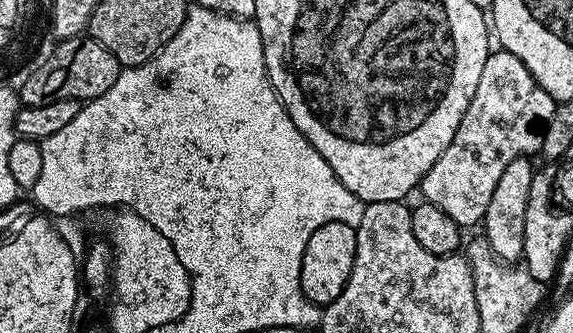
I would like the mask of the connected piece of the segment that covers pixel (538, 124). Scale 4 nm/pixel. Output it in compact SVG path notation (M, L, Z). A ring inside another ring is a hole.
M495 50L488 56L484 64L484 72L480 72L480 84L476 84L476 96L468 104L464 116L460 120L460 128L456 128L456 136L452 136L452 144L440 152L440 160L432 164L430 171L422 177L420 194L425 201L431 202L440 212L452 216L456 224L463 228L477 227L481 223L484 212L488 212L488 204L492 204L492 192L496 192L496 184L504 168L512 164L512 160L534 156L541 151L542 141L548 128L548 120L552 120L555 101L524 68L524 64L507 50Z

